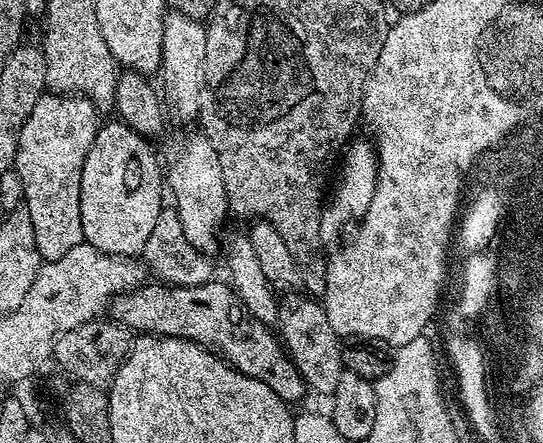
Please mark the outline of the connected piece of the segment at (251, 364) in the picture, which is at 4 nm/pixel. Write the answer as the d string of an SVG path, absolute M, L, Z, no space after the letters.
M213 279L201 285L155 284L145 283L140 288L132 289L129 293L123 293L121 297L116 298L110 306L111 316L127 329L140 335L180 337L184 341L192 341L195 345L200 345L203 349L215 353L223 361L227 361L242 375L250 375L254 379L266 383L266 387L270 387L270 391L274 391L274 395L278 395L278 399L289 403L303 399L304 393L306 394L304 380L298 367L289 357L287 349L284 348L281 338L269 326L254 319L254 315L242 303L242 299L236 294L236 290L232 288L231 284L224 282L223 285L219 279Z

